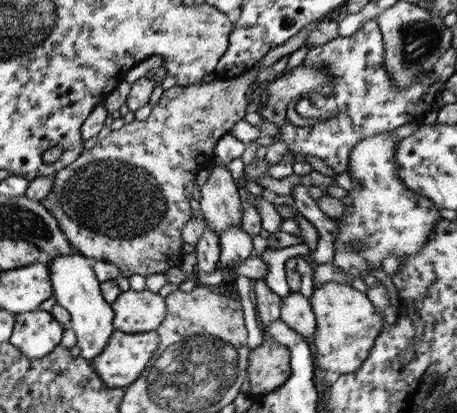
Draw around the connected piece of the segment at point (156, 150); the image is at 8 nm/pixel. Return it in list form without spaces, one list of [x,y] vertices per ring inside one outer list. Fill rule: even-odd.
[[[319,21],[303,27],[297,35],[267,52],[263,59],[238,78],[217,78],[212,82],[187,87],[175,85],[165,90],[152,107],[150,117],[141,121],[133,120],[121,129],[112,131],[109,136],[98,140],[93,148],[82,152],[77,161],[58,171],[53,179],[51,193],[42,199],[41,205],[59,222],[59,228],[79,253],[86,255],[92,262],[105,260],[117,265],[127,278],[131,275],[149,277],[152,273],[164,274],[165,271],[179,266],[185,254],[181,231],[193,213],[189,201],[196,187],[194,176],[202,168],[215,163],[215,145],[221,137],[228,134],[235,123],[246,116],[245,109],[249,103],[245,93],[257,79],[257,73],[301,48],[307,34],[317,24]]]

